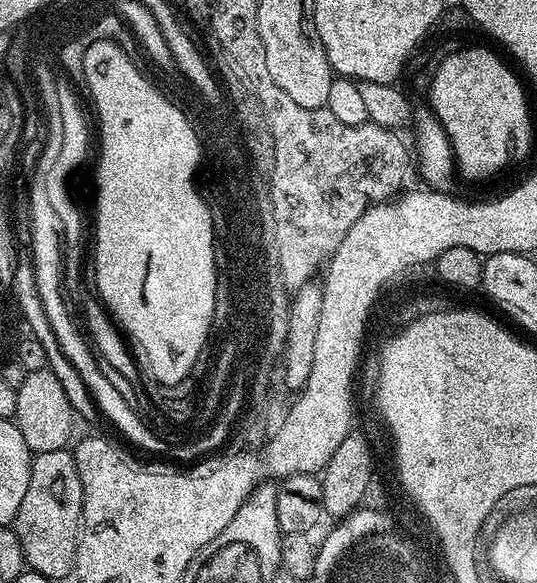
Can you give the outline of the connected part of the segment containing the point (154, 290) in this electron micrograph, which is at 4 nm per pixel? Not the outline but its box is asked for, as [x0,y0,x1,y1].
[82,42,212,383]

